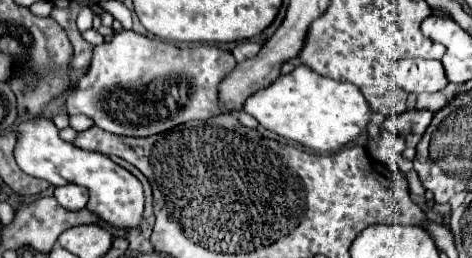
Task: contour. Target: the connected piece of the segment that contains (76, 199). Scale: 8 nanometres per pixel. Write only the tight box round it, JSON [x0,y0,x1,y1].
[55,184,89,212]

